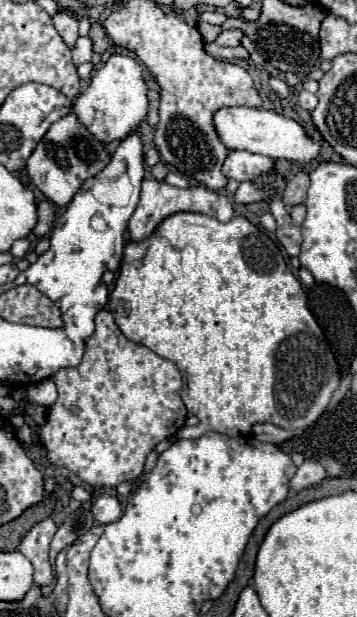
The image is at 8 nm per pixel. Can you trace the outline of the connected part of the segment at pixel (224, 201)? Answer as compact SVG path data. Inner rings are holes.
M144 180L142 182L142 192L140 192L140 202L138 202L138 208L134 210L132 218L128 220L128 232L130 232L130 240L132 242L140 242L140 240L146 240L156 228L158 224L176 214L176 212L198 212L198 214L206 214L206 216L212 216L220 222L228 222L232 216L234 216L234 208L230 204L230 200L226 198L226 194L220 194L220 192L214 192L214 190L208 190L206 186L192 186L188 190L184 188L176 188L176 186L170 186L166 182L158 182L158 180Z

